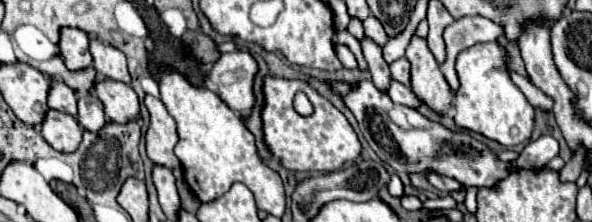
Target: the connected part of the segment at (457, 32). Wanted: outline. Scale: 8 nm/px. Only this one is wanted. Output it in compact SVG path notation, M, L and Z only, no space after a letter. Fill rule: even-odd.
M461 17L453 25L447 27L443 33L443 39L447 43L447 59L440 65L440 69L446 78L453 95L459 89L459 77L455 69L457 53L475 45L475 43L485 43L485 41L495 41L503 37L503 25L493 23L487 17Z

